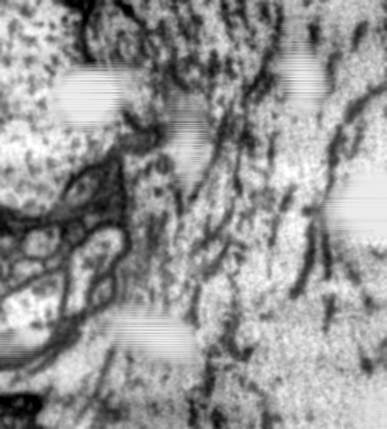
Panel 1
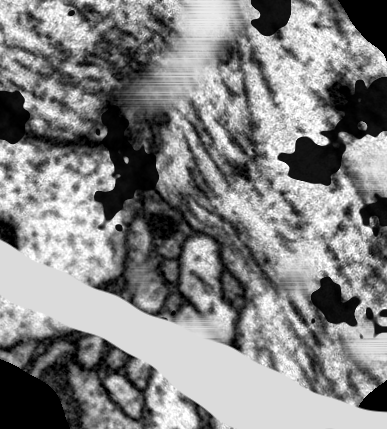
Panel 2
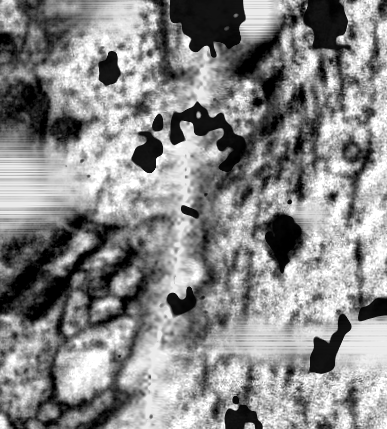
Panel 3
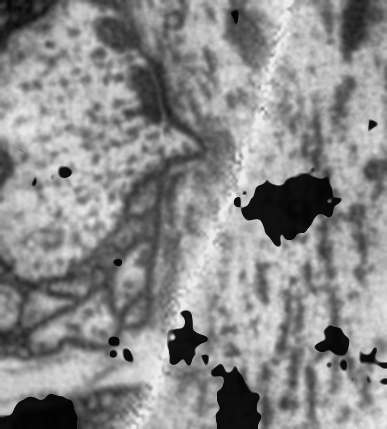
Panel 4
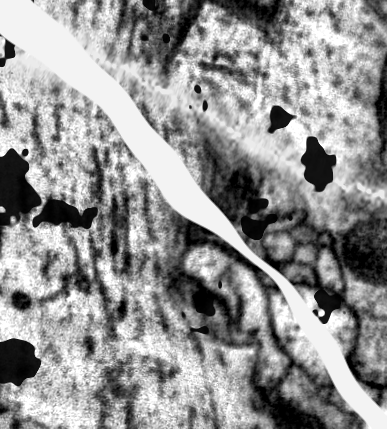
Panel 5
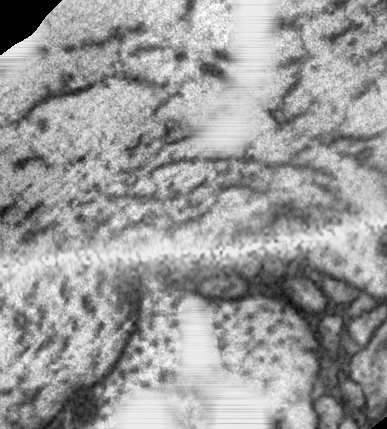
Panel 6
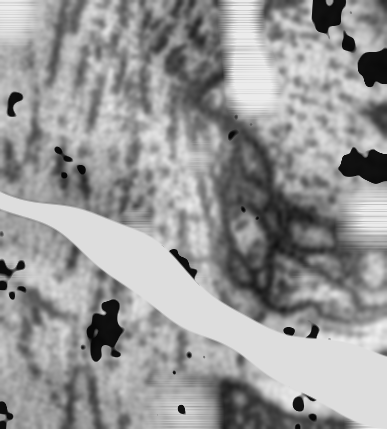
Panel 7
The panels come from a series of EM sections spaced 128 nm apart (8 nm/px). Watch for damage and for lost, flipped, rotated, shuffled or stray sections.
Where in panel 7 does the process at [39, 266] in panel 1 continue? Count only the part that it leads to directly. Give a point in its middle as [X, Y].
[325, 261]

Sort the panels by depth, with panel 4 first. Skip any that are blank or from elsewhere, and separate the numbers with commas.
4, 7, 6, 1, 2, 3, 5

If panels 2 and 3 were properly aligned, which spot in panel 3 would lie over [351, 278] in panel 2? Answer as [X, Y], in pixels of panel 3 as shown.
[276, 396]

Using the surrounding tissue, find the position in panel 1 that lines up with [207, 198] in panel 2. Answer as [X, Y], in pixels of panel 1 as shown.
[164, 209]

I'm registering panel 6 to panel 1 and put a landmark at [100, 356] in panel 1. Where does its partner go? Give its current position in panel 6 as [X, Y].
[345, 181]

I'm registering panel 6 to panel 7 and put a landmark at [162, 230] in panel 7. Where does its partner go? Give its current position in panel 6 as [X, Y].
[218, 173]

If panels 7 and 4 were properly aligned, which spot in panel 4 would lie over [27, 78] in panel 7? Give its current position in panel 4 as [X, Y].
[379, 132]

